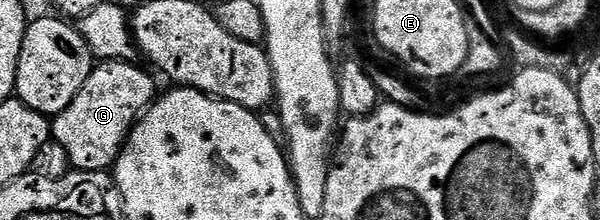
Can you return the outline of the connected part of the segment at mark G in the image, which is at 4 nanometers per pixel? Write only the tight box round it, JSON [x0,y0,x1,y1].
[51,60,158,172]

